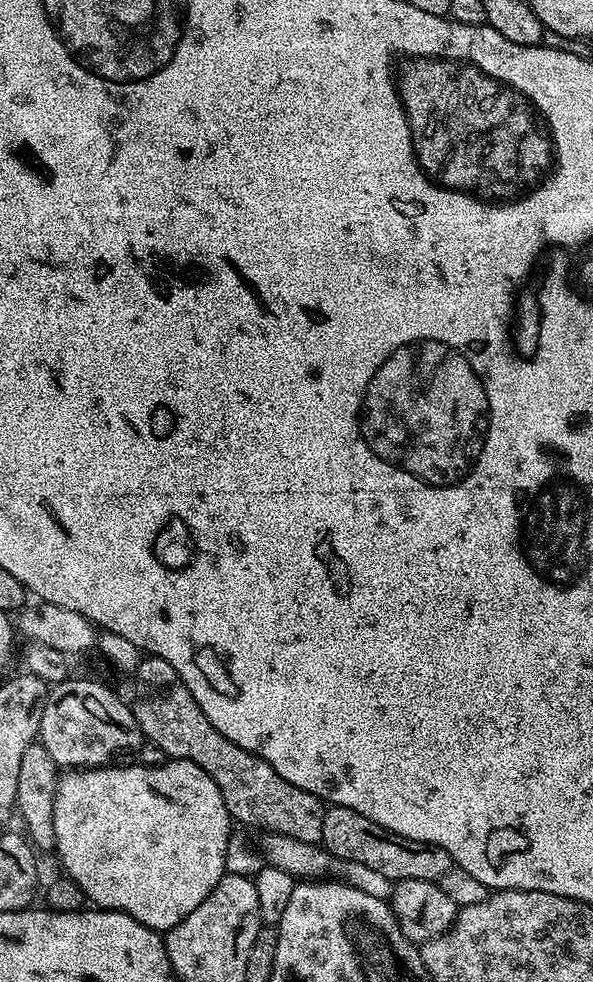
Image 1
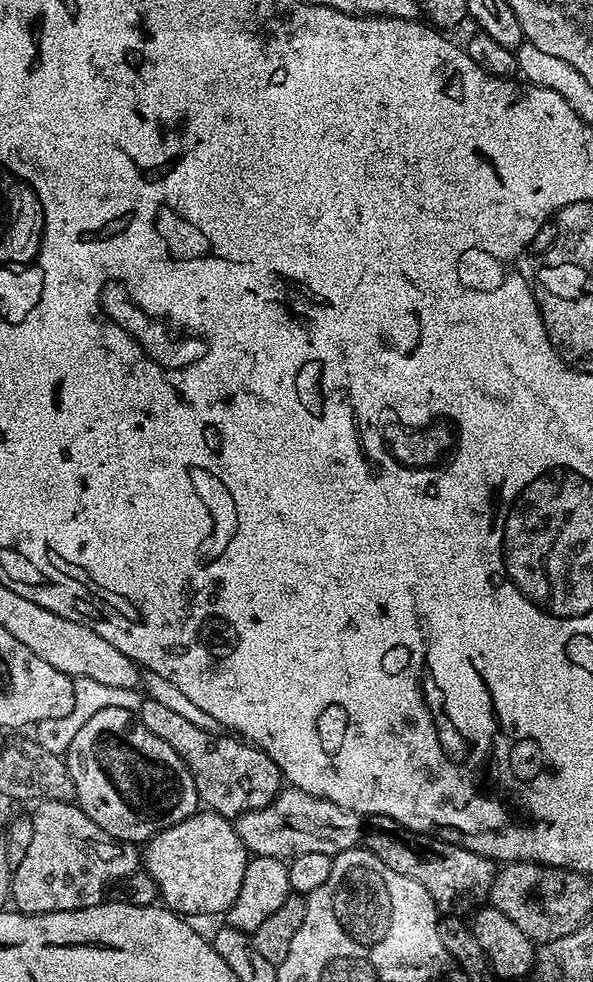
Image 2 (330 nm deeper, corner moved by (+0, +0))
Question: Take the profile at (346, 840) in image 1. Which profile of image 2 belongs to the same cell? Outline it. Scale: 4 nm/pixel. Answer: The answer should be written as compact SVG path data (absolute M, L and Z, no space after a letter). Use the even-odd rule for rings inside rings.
M374 816L367 821L362 832L362 844L374 853L390 870L414 878L434 898L437 909L444 914L468 914L488 900L488 891L496 877L498 868L487 856L479 856L462 846L440 840L435 834L415 832L394 818Z

